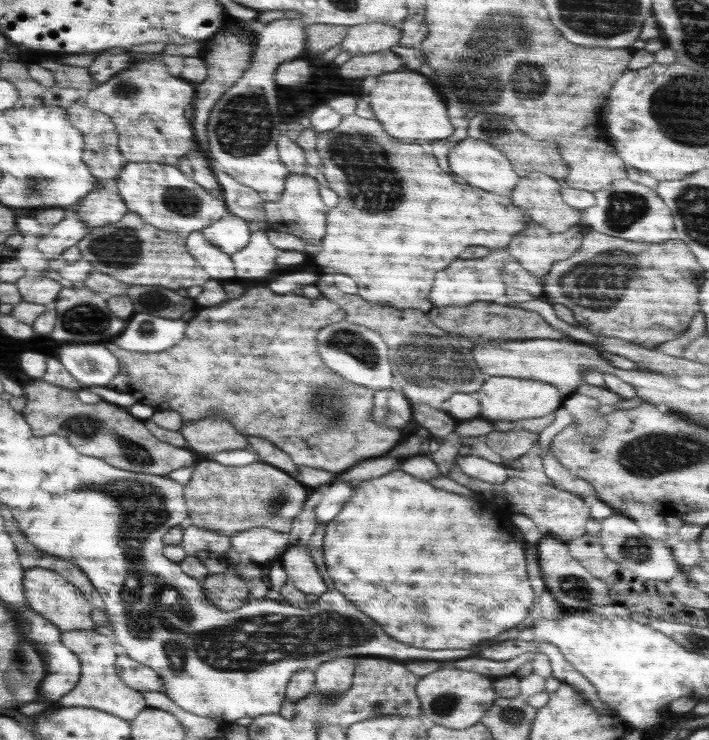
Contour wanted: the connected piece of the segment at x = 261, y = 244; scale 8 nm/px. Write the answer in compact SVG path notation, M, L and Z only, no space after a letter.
M258 230L251 231L249 243L231 255L236 278L244 280L262 280L276 270L278 248L270 244L268 236Z

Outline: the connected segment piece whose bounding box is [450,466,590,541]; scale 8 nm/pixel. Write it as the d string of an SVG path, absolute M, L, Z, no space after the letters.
M458 466L452 468L450 478L474 492L480 492L482 496L490 498L490 496L498 496L498 500L504 500L508 504L508 508L512 508L514 512L522 512L529 516L538 524L540 532L546 536L556 536L558 540L574 540L580 534L586 533L586 522L590 518L590 507L584 503L582 497L573 495L571 492L566 492L552 483L537 485L521 479L513 477L510 474L504 482L491 483L480 479L472 478L458 470Z

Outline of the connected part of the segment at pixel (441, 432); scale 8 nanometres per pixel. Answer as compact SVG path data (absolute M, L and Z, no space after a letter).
M422 402L410 403L412 416L420 426L428 430L432 438L446 438L452 434L452 430L456 428L454 417L450 416L446 410L434 409Z

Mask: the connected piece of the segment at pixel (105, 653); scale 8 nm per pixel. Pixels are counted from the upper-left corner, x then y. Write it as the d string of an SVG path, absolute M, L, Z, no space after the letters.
M94 629L63 631L60 635L63 645L71 649L81 662L81 675L78 684L52 707L86 707L95 708L119 716L122 720L132 722L141 710L147 706L141 694L134 688L126 686L114 670L118 654L122 653L113 636L97 633Z

